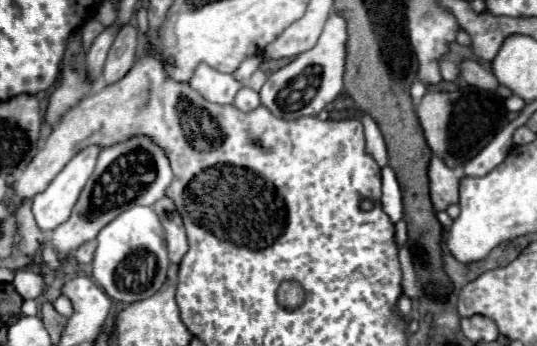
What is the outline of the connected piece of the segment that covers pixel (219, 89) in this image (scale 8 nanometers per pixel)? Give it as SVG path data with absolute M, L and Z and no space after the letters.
M205 63L197 65L197 71L193 73L193 79L189 79L189 85L207 101L221 105L233 103L237 91L243 87L233 75L211 69Z

